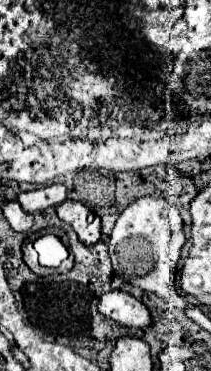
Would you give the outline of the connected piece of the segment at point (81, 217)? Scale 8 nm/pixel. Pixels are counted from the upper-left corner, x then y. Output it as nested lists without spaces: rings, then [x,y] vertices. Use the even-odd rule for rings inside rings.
[[[66,199],[56,207],[56,213],[62,221],[74,227],[84,245],[94,245],[100,241],[100,217],[86,205]]]

